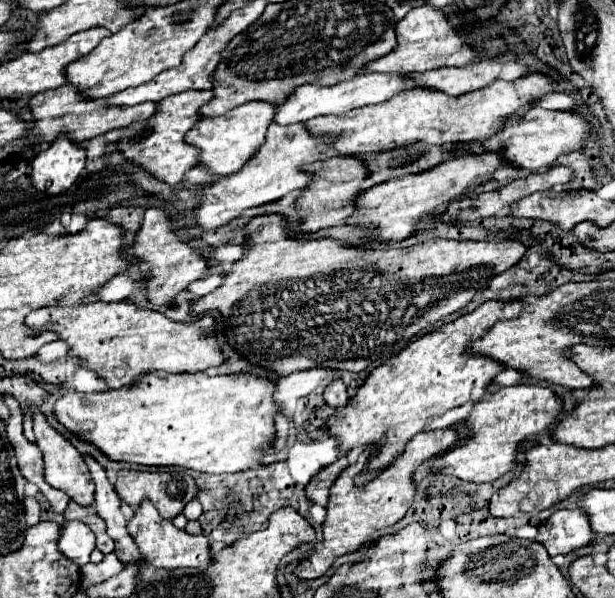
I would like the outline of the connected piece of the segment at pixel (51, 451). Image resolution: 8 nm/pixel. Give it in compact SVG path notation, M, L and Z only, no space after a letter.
M34 414L34 434L36 434L36 444L38 444L38 448L42 452L42 460L44 460L44 480L52 488L66 492L80 506L92 506L94 504L94 482L92 482L88 466L86 466L84 458L78 454L78 450L46 422L44 414Z

